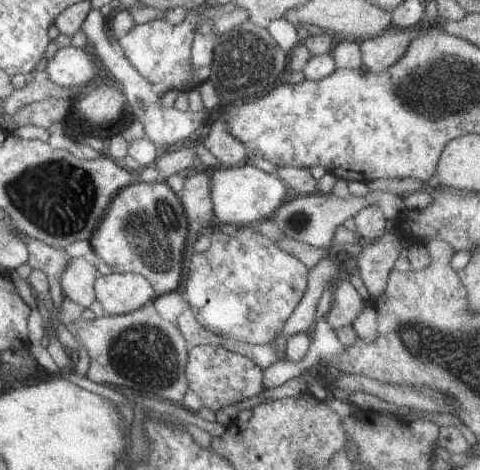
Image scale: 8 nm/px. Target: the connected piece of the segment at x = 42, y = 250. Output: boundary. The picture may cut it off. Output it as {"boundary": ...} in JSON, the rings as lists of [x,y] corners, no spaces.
{"boundary":[[[25,236],[23,240],[27,246],[31,269],[37,269],[46,275],[50,287],[47,297],[53,301],[55,310],[61,312],[61,304],[65,297],[61,290],[60,280],[73,257],[63,249],[54,249],[35,238]]]}

